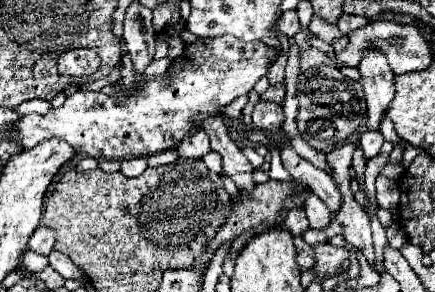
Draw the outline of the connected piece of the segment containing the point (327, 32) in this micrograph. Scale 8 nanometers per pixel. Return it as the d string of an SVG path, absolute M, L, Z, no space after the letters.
M314 16L312 18L312 22L310 22L310 26L308 26L310 30L312 30L312 34L314 36L318 36L318 38L322 38L324 42L328 42L328 44L332 44L334 40L338 40L340 36L342 36L342 32L336 28L336 26L332 26L332 24L328 24L328 22L324 22L322 18L318 18L318 16Z

